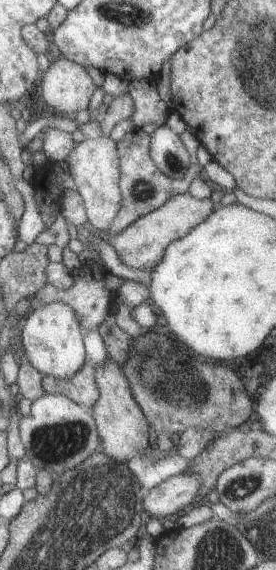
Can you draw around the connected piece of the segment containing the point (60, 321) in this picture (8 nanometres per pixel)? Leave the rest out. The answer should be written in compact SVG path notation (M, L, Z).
M63 302L50 304L36 303L32 311L23 319L20 335L24 355L32 367L42 375L58 379L70 379L78 374L84 361L84 341L75 311Z

